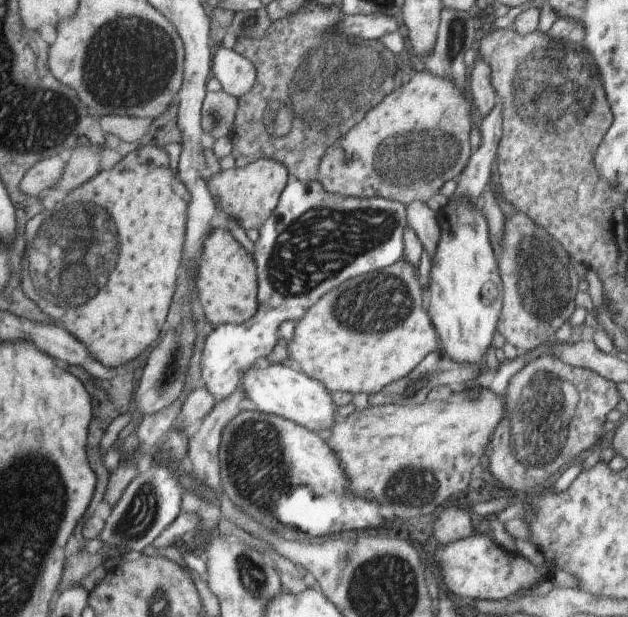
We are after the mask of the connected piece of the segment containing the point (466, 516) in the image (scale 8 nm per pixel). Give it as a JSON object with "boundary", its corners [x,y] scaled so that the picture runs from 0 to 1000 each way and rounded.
{"boundary":[[[717,817],[704,827],[697,843],[691,846],[691,870],[701,883],[748,870],[756,864],[756,844],[748,830],[739,830]]]}

